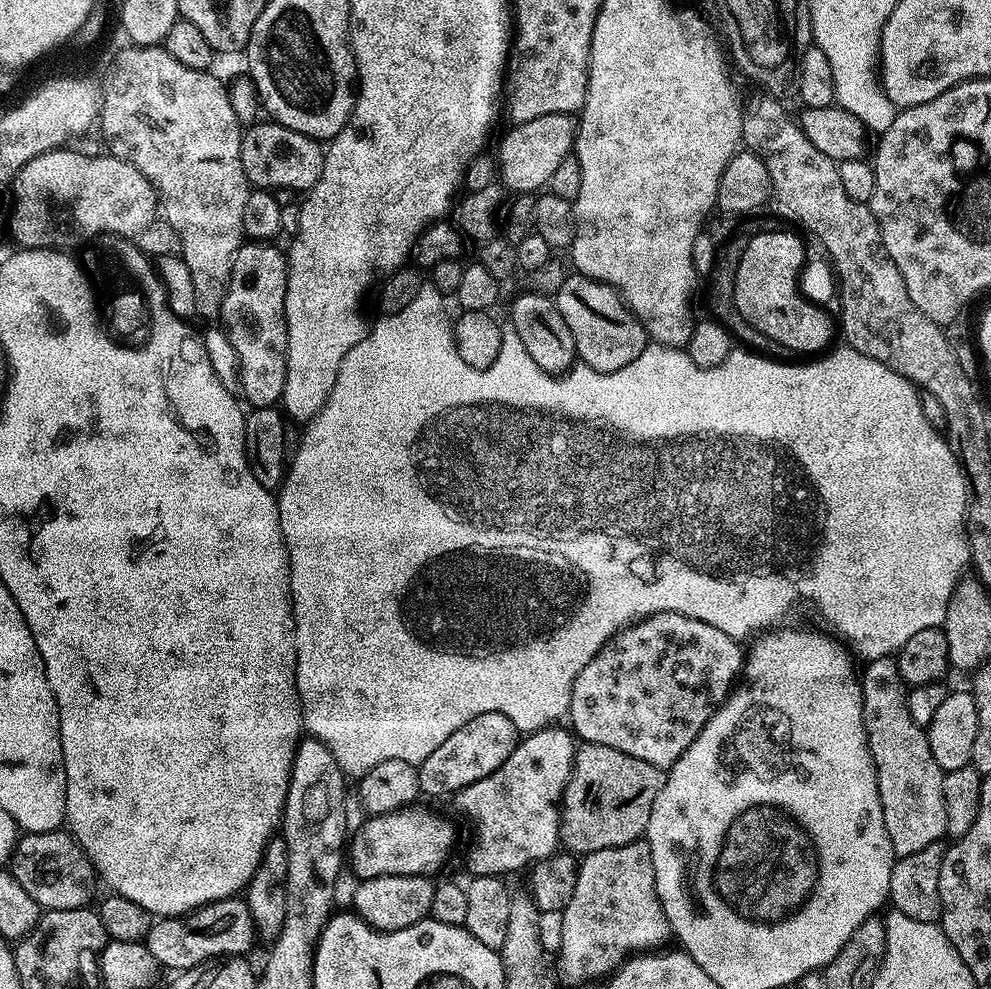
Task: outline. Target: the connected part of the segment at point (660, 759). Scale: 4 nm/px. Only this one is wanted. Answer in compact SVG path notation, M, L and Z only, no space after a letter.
M653 612L621 628L582 666L582 674L578 674L572 687L572 708L580 708L582 719L592 720L591 743L614 746L614 750L622 750L630 758L642 758L650 766L667 770L678 762L686 746L698 738L702 726L724 703L741 675L745 655L741 641L706 626L706 622L698 622L698 618Z

